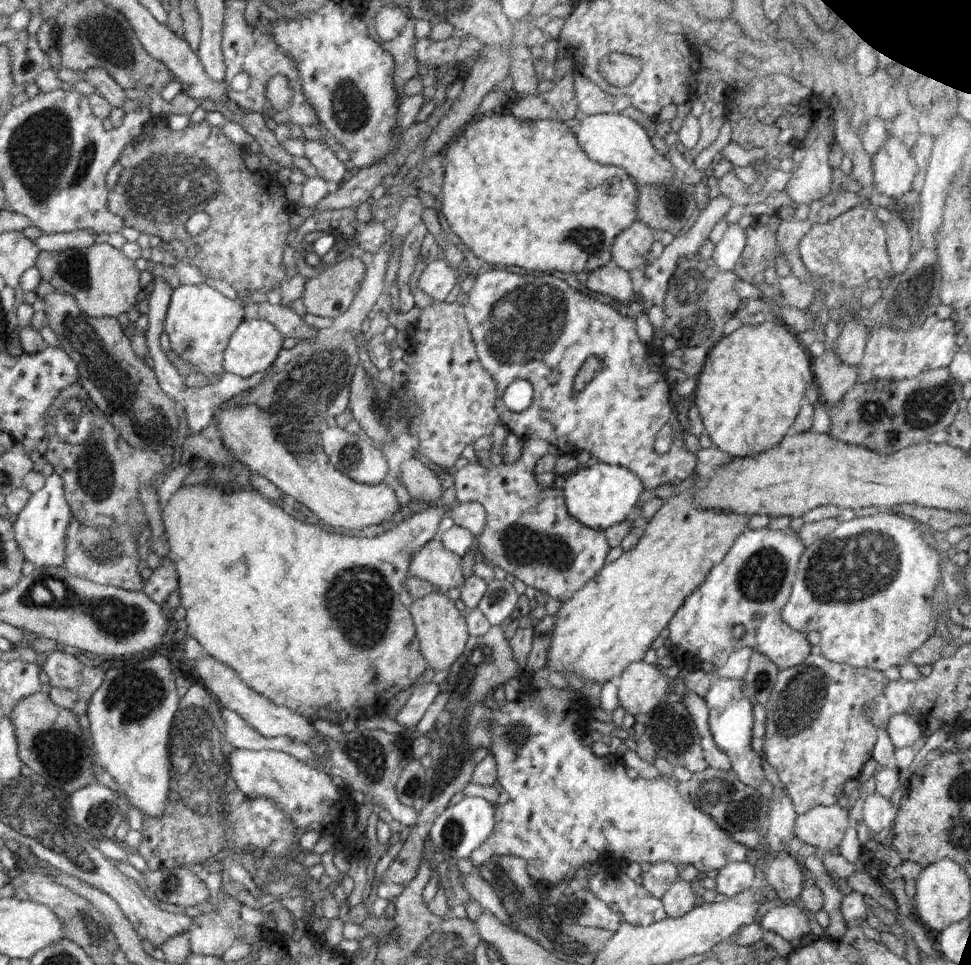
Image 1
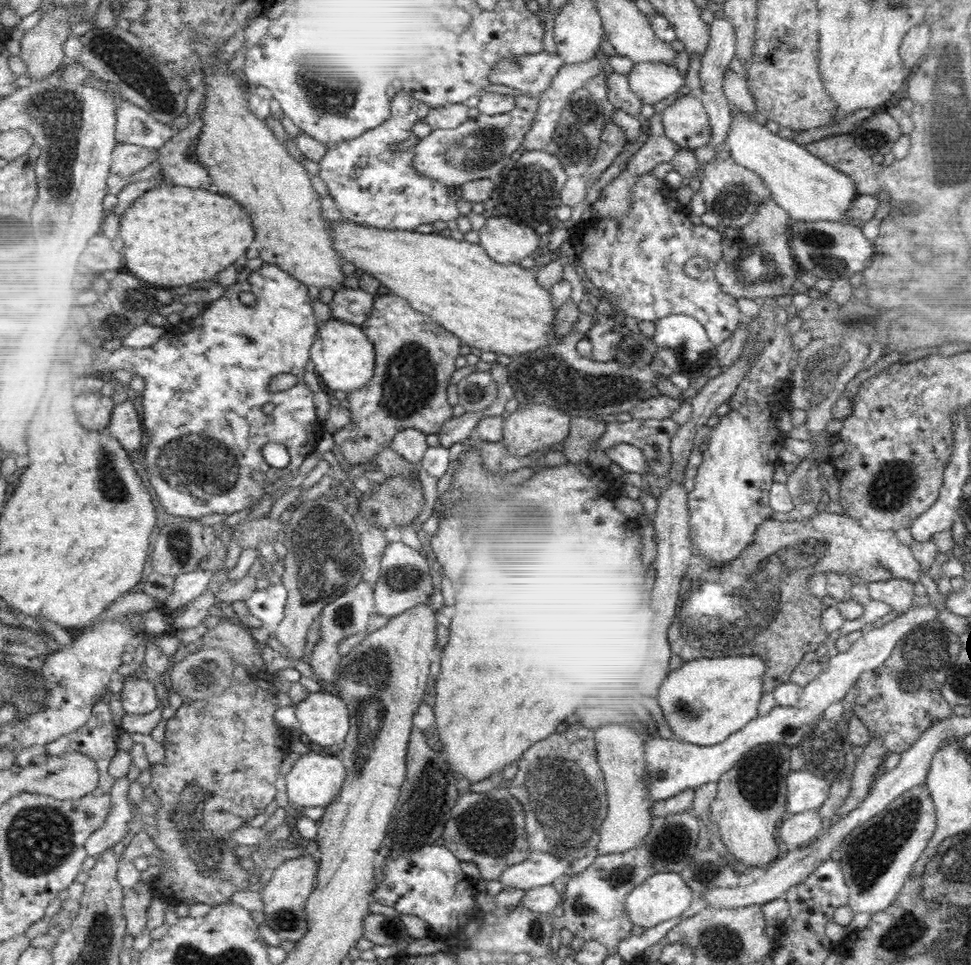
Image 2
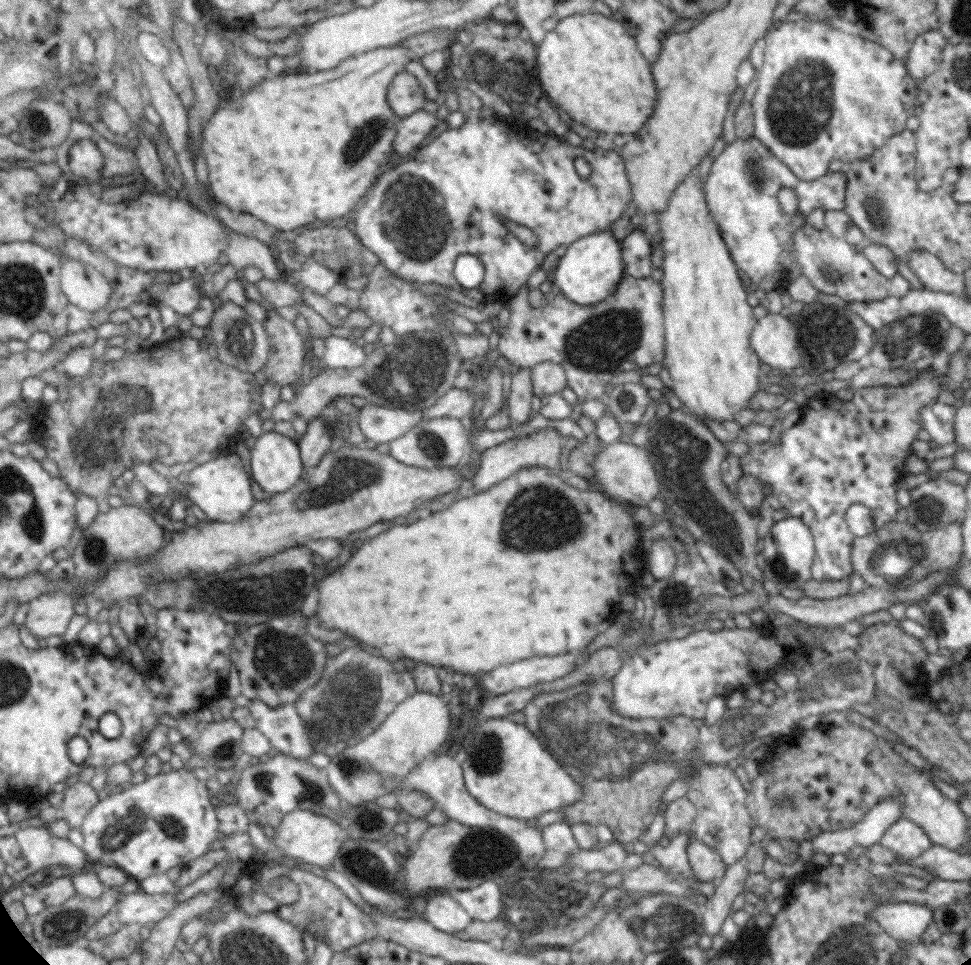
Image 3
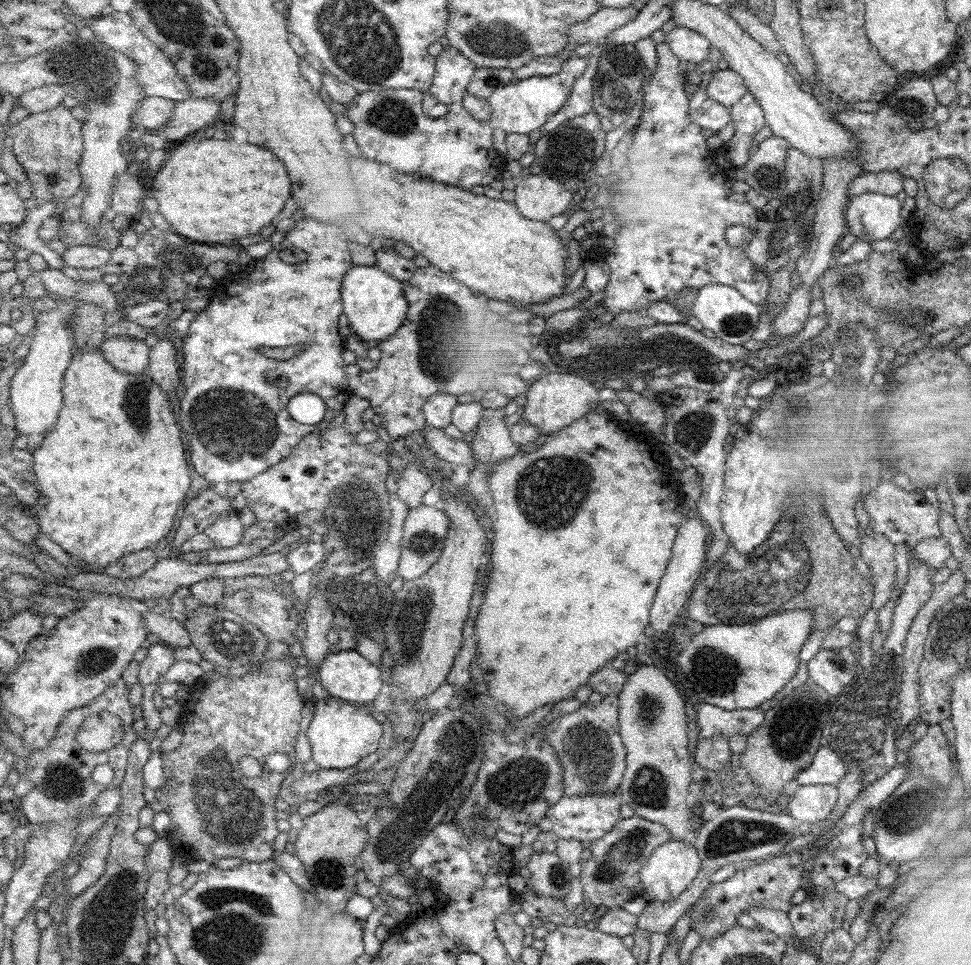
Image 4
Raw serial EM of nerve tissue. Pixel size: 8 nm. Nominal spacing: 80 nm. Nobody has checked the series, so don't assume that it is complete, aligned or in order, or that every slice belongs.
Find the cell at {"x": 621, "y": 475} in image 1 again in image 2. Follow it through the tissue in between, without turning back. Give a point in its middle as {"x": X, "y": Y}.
{"x": 345, "y": 357}

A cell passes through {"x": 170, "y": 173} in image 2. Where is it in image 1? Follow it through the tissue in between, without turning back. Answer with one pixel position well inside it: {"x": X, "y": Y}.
{"x": 834, "y": 378}

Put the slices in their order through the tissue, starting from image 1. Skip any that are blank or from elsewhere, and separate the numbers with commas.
1, 4, 3, 2

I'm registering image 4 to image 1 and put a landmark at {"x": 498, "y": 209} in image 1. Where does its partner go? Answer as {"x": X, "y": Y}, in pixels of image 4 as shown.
{"x": 136, "y": 489}

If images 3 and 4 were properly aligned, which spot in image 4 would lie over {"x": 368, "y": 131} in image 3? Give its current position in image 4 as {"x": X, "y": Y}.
{"x": 135, "y": 409}

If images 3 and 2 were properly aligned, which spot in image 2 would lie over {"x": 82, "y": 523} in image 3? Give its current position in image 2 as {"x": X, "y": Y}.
{"x": 264, "y": 913}

